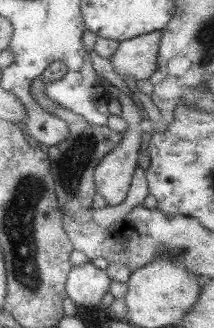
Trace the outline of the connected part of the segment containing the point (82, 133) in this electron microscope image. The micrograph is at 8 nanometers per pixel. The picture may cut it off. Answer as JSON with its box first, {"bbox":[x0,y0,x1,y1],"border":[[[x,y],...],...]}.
{"bbox":[46,118,122,222],"border":[[[80,118],[70,125],[69,136],[63,142],[46,148],[51,163],[51,172],[56,183],[58,203],[64,214],[76,218],[77,222],[92,220],[93,196],[98,190],[96,171],[102,157],[121,141],[122,135],[113,132],[107,125],[87,125],[87,122]]]}

